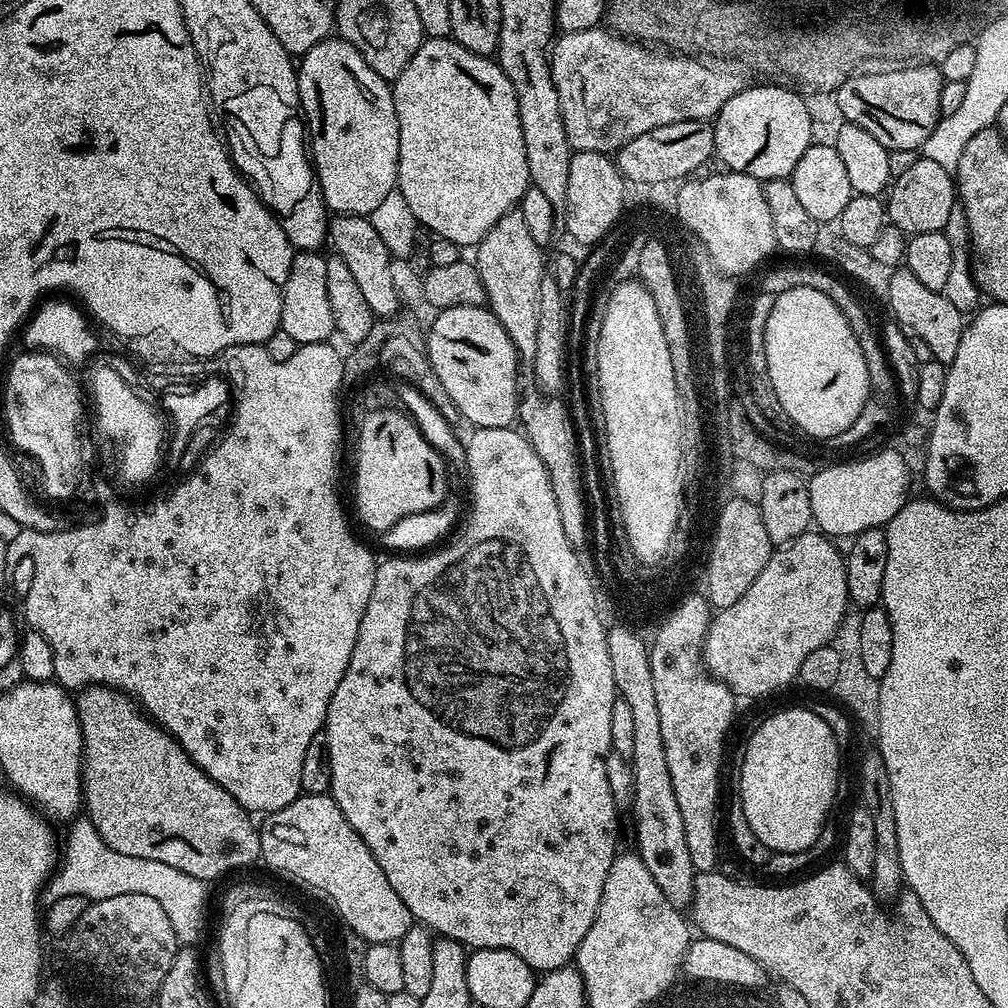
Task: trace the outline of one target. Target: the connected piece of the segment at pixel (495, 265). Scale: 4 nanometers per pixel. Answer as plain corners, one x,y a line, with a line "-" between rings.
518,210
507,212
475,245
474,263
484,287
487,307
502,322
521,361
531,362
538,346
538,294
546,274
542,246
534,242

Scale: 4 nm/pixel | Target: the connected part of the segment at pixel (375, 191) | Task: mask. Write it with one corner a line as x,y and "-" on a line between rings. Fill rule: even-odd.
329,38
318,42
298,60
296,73
300,110
310,137
310,159
329,213
371,217
372,211
397,187
398,114
394,110
392,84
370,70
370,62
350,42

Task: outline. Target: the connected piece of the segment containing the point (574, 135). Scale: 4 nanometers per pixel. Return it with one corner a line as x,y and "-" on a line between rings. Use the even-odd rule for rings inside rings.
604,26
557,35
550,45
552,81
558,90
558,106
562,108
562,122
566,126
570,146
578,152
612,154
626,142
638,138
638,134
646,134
658,126
687,120
711,121
722,106
734,98
734,94
746,87
746,80
736,72
711,68
700,60
692,59
696,58
668,50
653,50

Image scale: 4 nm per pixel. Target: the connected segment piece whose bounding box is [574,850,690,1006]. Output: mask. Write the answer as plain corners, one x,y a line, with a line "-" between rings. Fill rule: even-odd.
632,850
621,851
610,866
606,886
602,886
602,902
598,906
590,930
586,930
586,938
582,938
578,946
574,967
584,979
584,984
590,986
616,986
616,978
648,978
642,986
648,992
642,992
642,996
650,997
644,998
644,1005
651,1005
664,996
663,992
675,982
676,975
681,975
684,952
690,943
688,928
690,929
690,924
685,913
672,905
662,894
641,856

